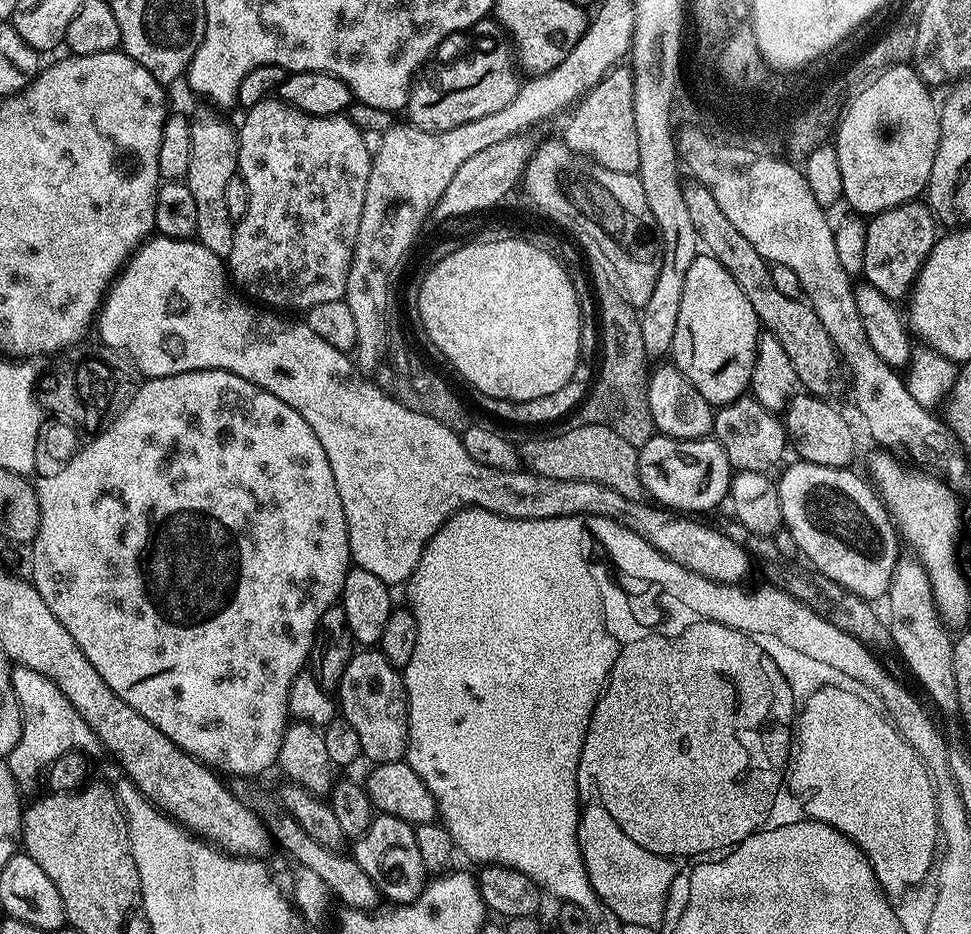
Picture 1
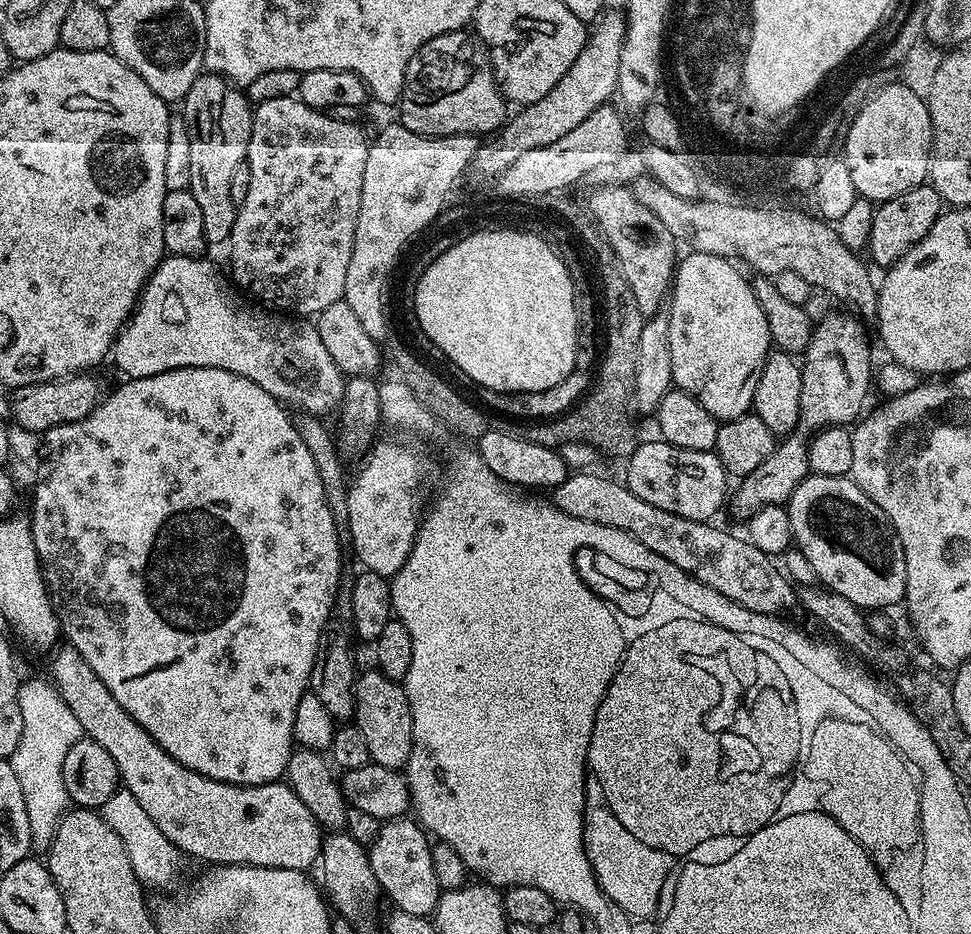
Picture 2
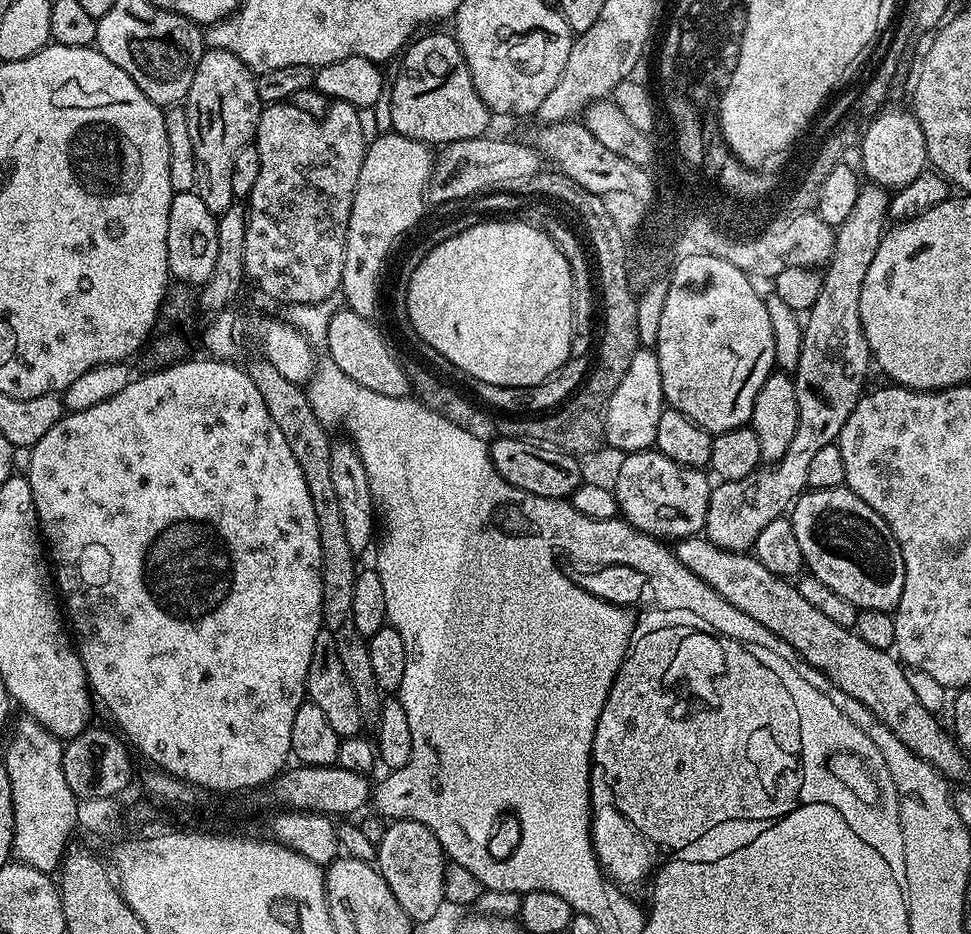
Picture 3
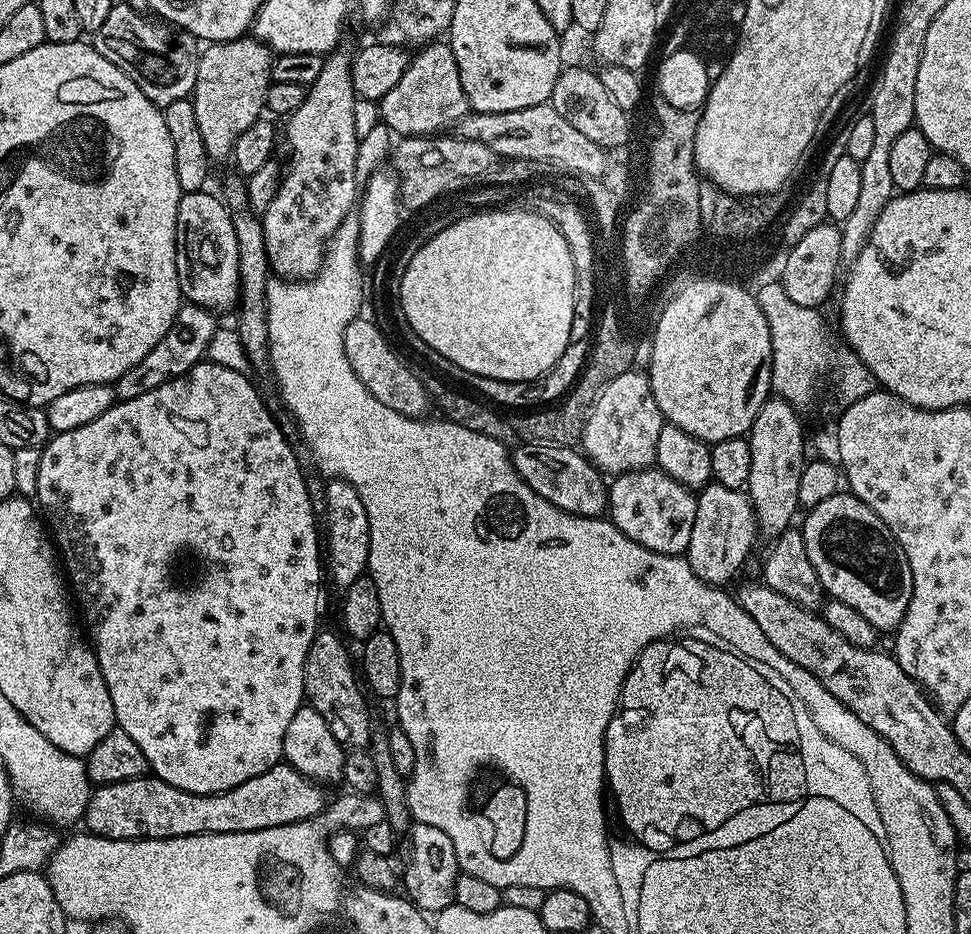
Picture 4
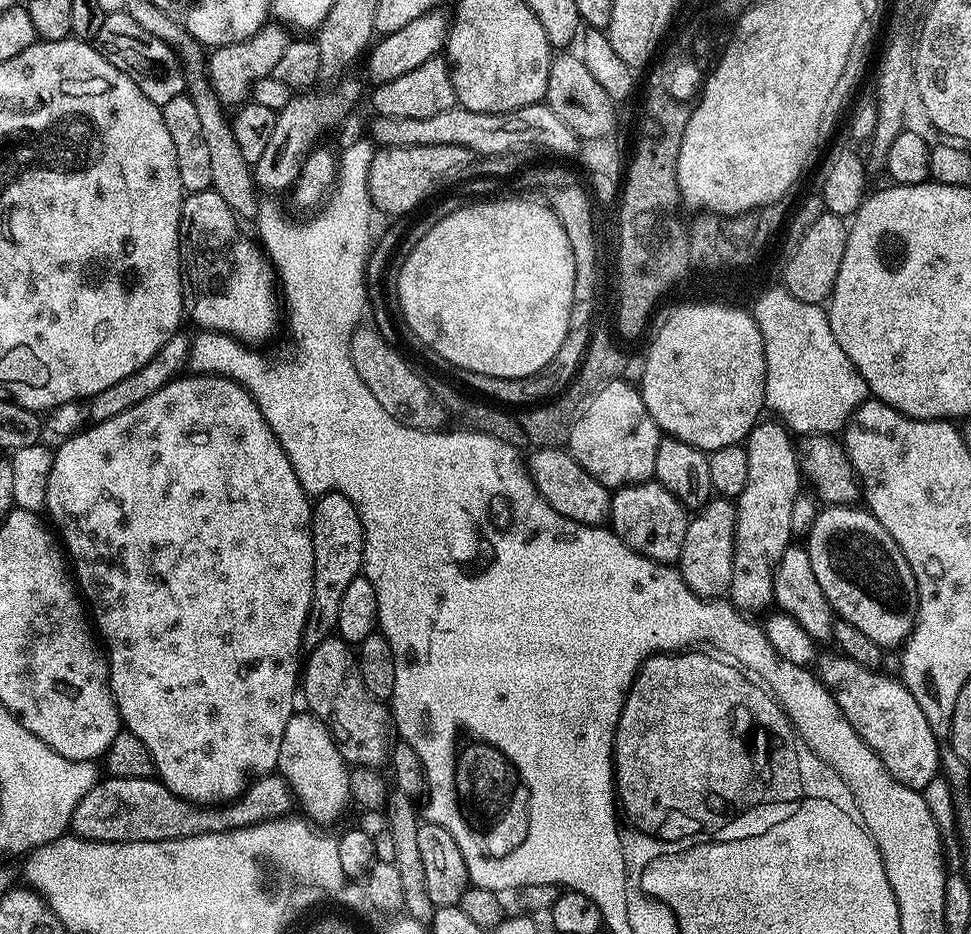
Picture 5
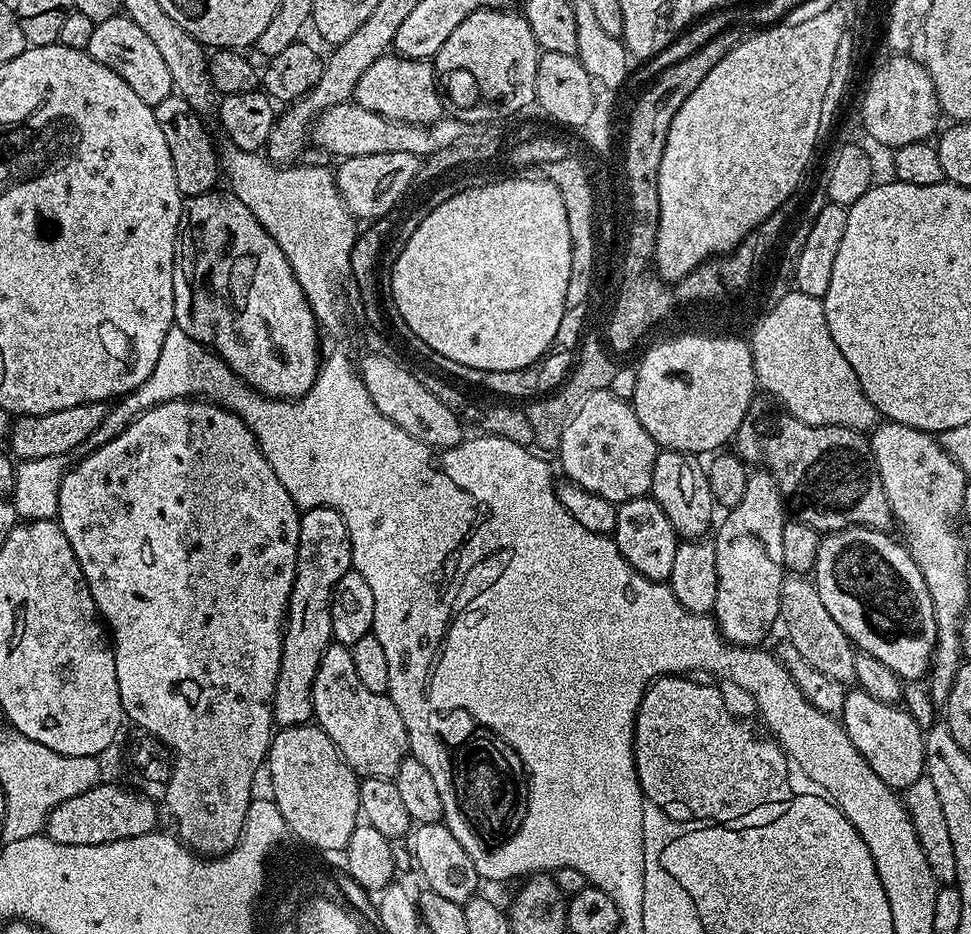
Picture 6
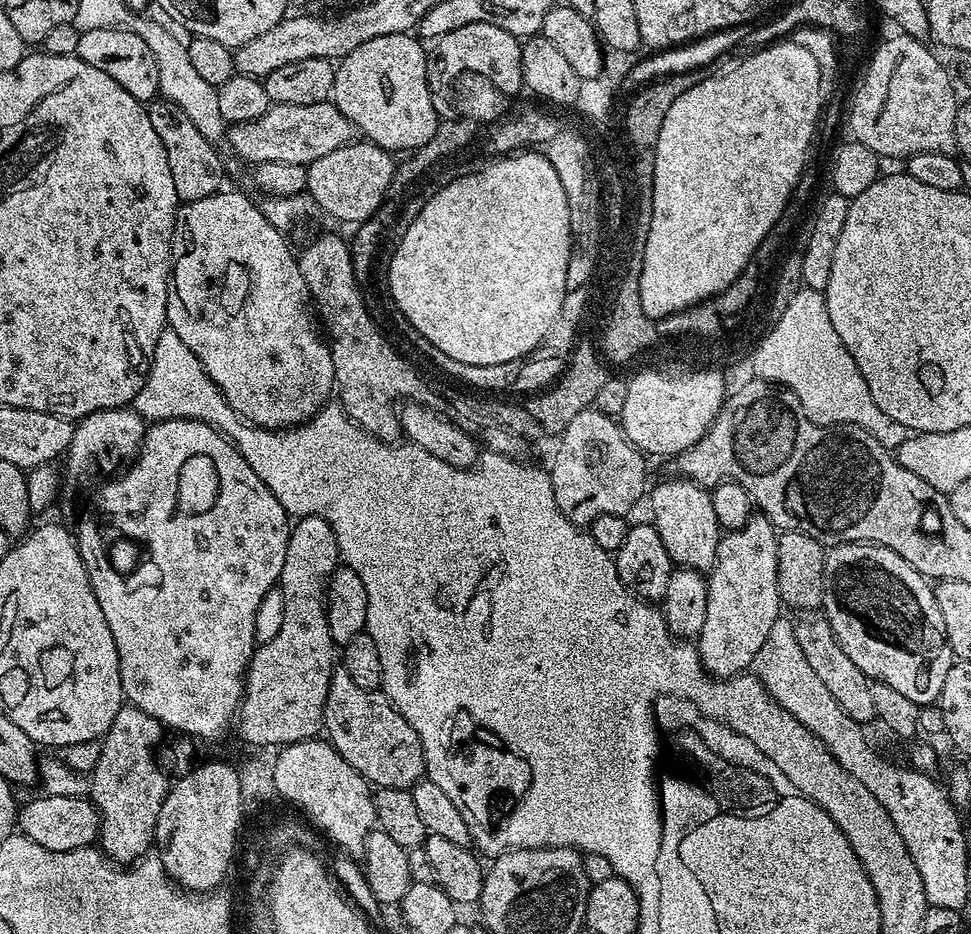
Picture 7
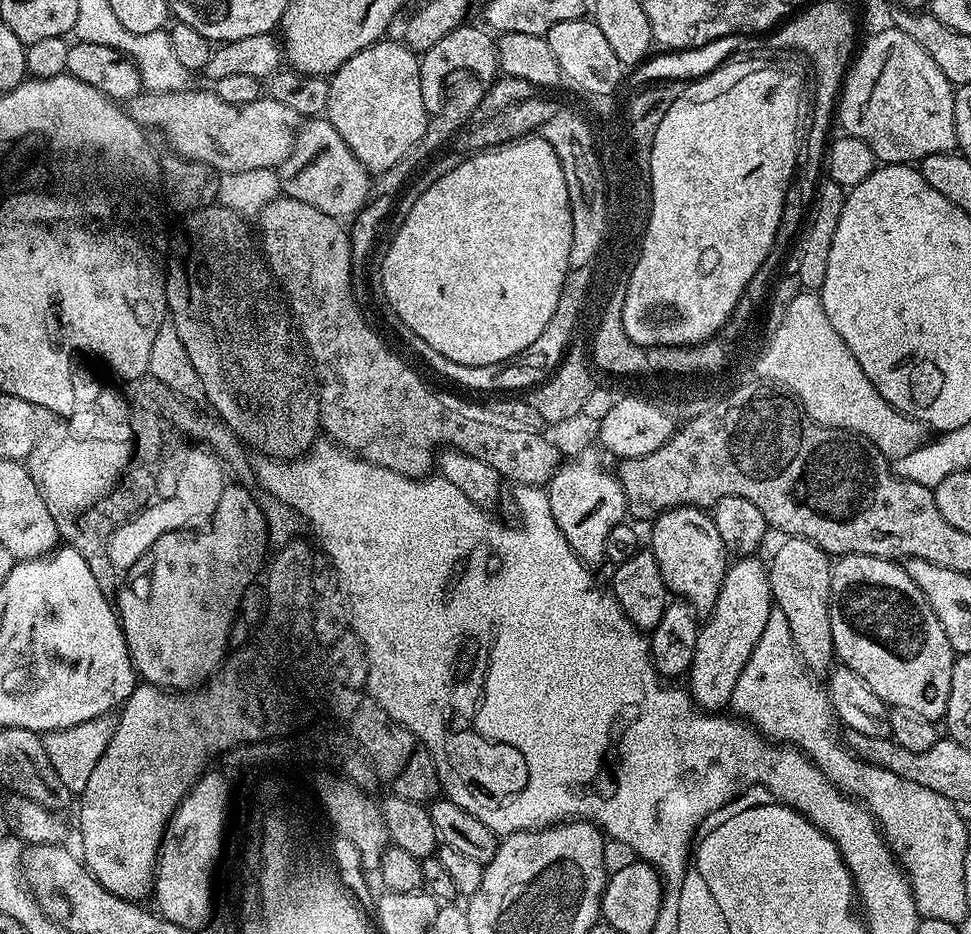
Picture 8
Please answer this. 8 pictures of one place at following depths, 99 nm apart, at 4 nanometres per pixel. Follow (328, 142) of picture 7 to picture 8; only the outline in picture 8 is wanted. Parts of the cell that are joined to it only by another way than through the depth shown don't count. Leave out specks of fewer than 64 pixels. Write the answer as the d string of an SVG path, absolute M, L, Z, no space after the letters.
M189 86L187 88L178 88L174 92L151 92L149 90L141 91L139 95L133 97L130 101L130 111L135 120L138 121L145 129L153 130L157 128L158 131L164 132L164 136L173 144L175 151L179 155L188 160L198 160L203 164L209 164L217 172L223 174L226 172L237 172L238 170L258 170L259 168L275 168L279 169L281 162L291 154L292 149L296 147L298 143L298 133L302 128L302 117L299 113L295 112L290 106L282 106L282 102L278 102L267 94L261 95L259 100L254 102L242 102L241 104L231 104L222 99L215 90L209 90L208 92L204 88L195 88L195 86Z

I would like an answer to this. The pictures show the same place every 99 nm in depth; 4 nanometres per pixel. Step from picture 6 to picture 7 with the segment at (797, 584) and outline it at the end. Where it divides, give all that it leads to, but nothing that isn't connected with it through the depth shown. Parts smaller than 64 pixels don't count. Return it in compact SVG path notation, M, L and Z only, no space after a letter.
M816 614L809 616L812 616L809 620L795 621L798 646L802 646L802 654L806 654L806 662L810 662L814 674L818 674L818 679L826 685L826 690L830 690L830 698L834 698L834 702L838 702L838 706L846 710L850 718L854 718L862 726L867 725L867 720L875 721L877 717L873 695L870 694L873 681L869 680L866 674L862 674L862 670L858 670L854 662L850 662L850 657L846 655L846 650L842 650L827 620Z

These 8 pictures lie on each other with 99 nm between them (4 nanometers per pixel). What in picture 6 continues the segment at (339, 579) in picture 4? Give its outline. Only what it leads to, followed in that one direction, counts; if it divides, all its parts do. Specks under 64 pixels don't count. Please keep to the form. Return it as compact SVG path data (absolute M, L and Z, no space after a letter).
M305 508L300 518L298 530L298 562L294 570L294 586L288 615L284 626L284 653L280 659L280 669L276 679L276 689L272 699L272 719L280 728L289 728L309 723L312 714L312 687L314 674L318 674L318 662L322 662L322 654L326 654L328 645L333 643L332 623L330 622L330 606L332 591L342 578L342 574L353 571L352 547L350 546L350 530L346 530L346 522L342 514L333 508Z

